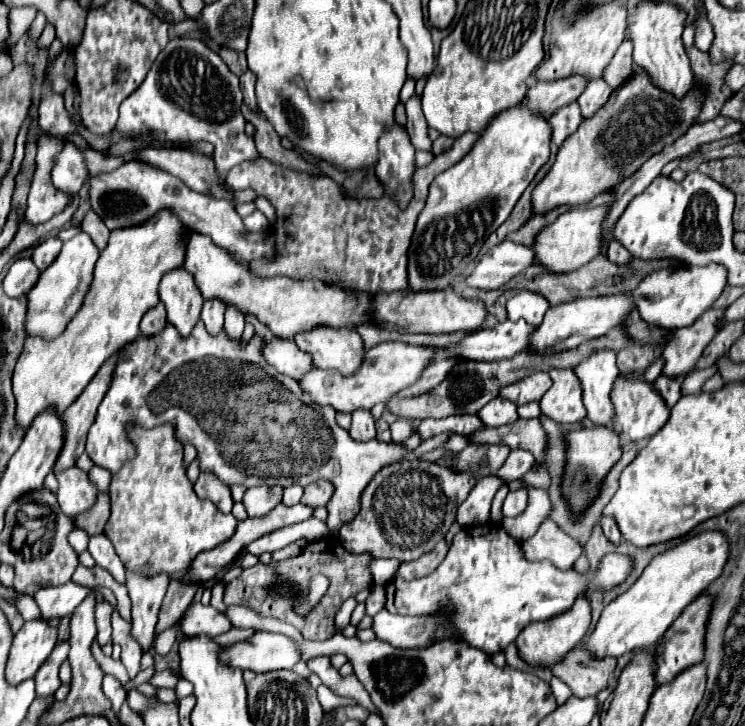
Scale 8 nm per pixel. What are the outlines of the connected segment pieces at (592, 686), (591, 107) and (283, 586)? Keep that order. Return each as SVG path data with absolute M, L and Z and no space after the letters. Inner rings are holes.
M578 646L572 652L568 652L564 664L560 662L552 668L554 676L562 678L578 698L596 696L608 686L608 680L616 670L616 658L590 660L586 656L590 656L588 650L584 646Z
M602 78L592 80L586 86L584 94L580 94L580 98L576 100L578 106L580 106L580 110L582 110L582 116L590 118L592 114L596 114L604 106L604 102L608 100L610 94L612 94L612 88Z
M326 536L316 542L310 542L304 548L304 552L294 558L286 558L282 562L270 562L270 564L258 562L256 566L246 568L236 580L226 584L224 604L226 606L244 604L262 616L270 616L270 618L288 622L296 630L300 630L300 634L306 640L332 638L332 634L336 634L334 616L336 616L336 610L340 610L340 604L346 598L356 596L360 590L372 586L372 572L370 572L372 560L374 558L370 554L364 554L364 556L348 554L338 538ZM316 574L324 574L326 578L330 578L328 594L324 594L324 598L320 600L320 606L314 606L304 618L300 618L300 614L296 614L296 610L292 610L292 598L296 598L296 594L300 594L300 590L304 590L304 586Z

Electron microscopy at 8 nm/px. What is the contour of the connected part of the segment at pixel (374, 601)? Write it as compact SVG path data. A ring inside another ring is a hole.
M374 584L374 586L372 586L372 592L370 592L368 600L366 600L366 610L372 610L372 612L368 612L368 616L374 616L376 612L380 612L380 610L384 608L384 602L386 602L386 598L384 598L384 588Z

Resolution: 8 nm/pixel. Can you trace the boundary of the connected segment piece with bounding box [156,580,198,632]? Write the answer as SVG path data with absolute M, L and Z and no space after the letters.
M170 580L168 592L166 592L160 614L158 614L156 632L162 632L162 630L170 628L174 622L178 622L180 614L184 614L184 610L190 606L190 600L192 600L196 588L198 586L182 586L178 580Z

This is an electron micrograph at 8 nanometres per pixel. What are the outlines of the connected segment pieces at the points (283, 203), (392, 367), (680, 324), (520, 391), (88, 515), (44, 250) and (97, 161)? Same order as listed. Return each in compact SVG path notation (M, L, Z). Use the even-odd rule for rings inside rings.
M476 132L462 134L456 138L454 146L434 156L428 166L416 168L412 176L412 200L406 208L400 208L392 196L382 198L352 198L346 194L344 186L328 176L308 176L304 172L288 170L262 156L252 162L242 162L234 166L226 182L232 188L252 188L258 196L270 200L276 210L276 220L266 228L276 238L276 258L258 258L250 264L250 272L258 278L288 276L294 280L336 280L344 286L364 292L394 292L406 290L406 264L408 246L414 232L418 214L422 212L428 196L428 186L436 174L458 164L480 138Z
M382 342L364 354L364 362L360 370L354 372L352 376L342 376L336 370L314 368L302 376L300 384L312 396L312 400L322 406L330 404L340 412L354 412L360 408L370 410L378 402L388 402L388 398L396 396L400 390L416 382L422 370L430 366L432 354L434 348L430 346L416 346L406 342Z
M708 264L708 266L680 266L650 272L640 286L634 290L634 298L638 304L638 312L644 322L662 326L662 328L684 328L690 326L698 316L702 316L722 294L728 284L728 270L724 266ZM642 296L654 298L644 300Z
M536 372L532 376L526 376L510 386L504 386L500 390L502 398L512 400L516 406L532 402L532 400L540 400L542 394L552 386L552 380L548 378L548 372Z
M100 492L94 508L82 512L82 514L76 518L76 522L78 522L90 536L102 534L102 530L104 530L104 526L106 526L106 522L108 522L108 514L110 514L110 512L112 512L112 510L110 510L110 498L108 498L108 494L106 494L106 492Z
M48 236L46 240L42 240L42 242L34 248L32 260L36 262L36 266L38 266L40 270L46 270L46 268L54 262L54 258L60 254L60 250L62 250L62 242L60 242L56 236Z
M86 150L84 156L86 156L86 162L88 162L90 174L108 172L108 170L114 170L114 168L118 168L120 164L124 164L124 156L110 156L110 158L106 158L106 156L98 154L96 150Z

